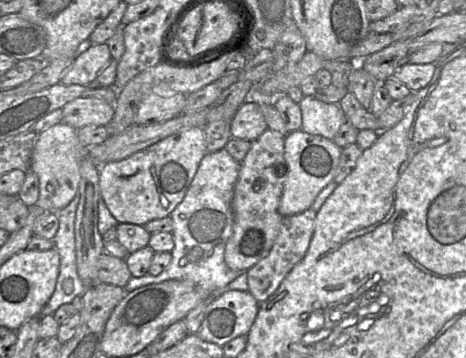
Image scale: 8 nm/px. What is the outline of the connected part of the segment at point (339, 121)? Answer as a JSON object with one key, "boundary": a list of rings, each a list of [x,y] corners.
{"boundary":[[[307,95],[300,102],[302,127],[306,133],[323,136],[333,140],[340,127],[346,122],[339,103],[325,103],[316,97]]]}

